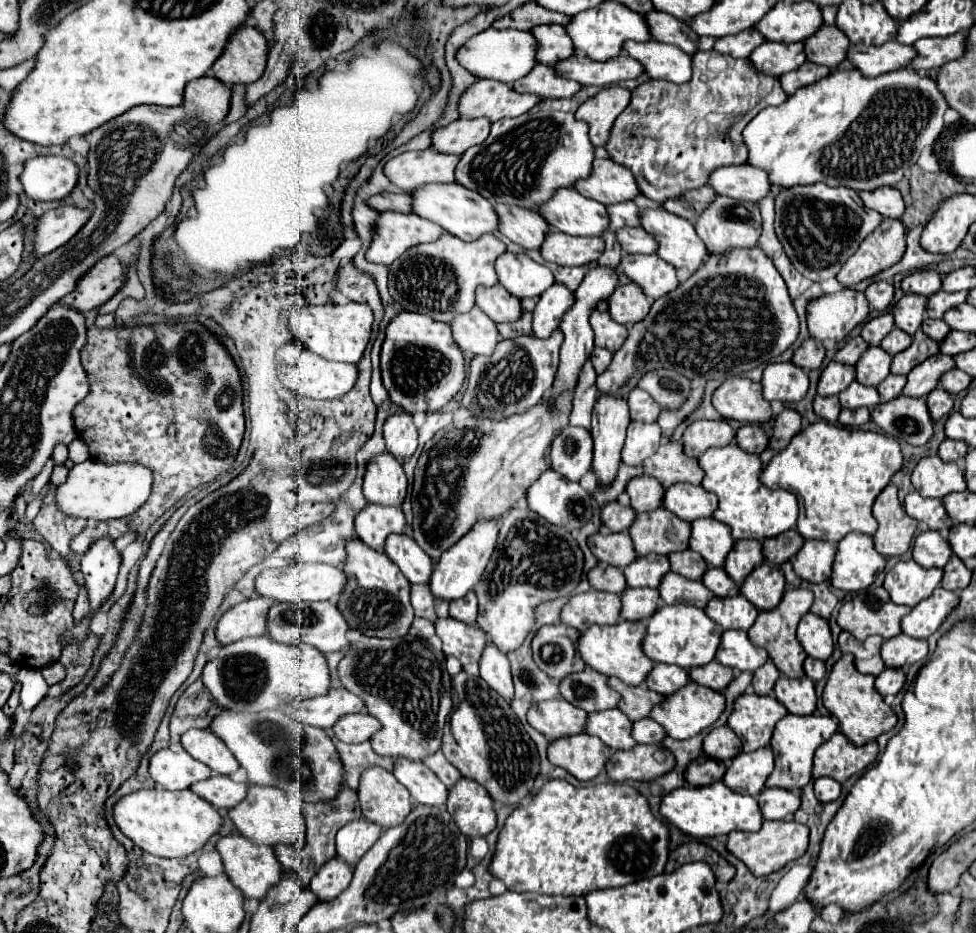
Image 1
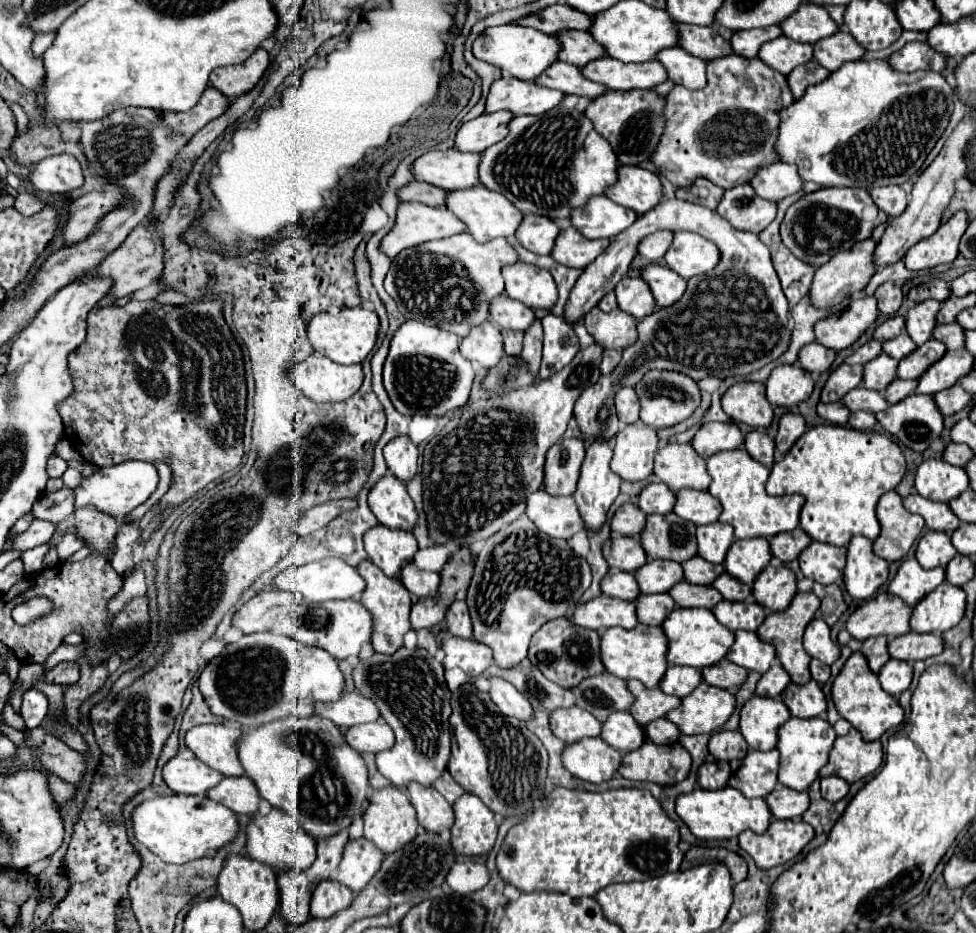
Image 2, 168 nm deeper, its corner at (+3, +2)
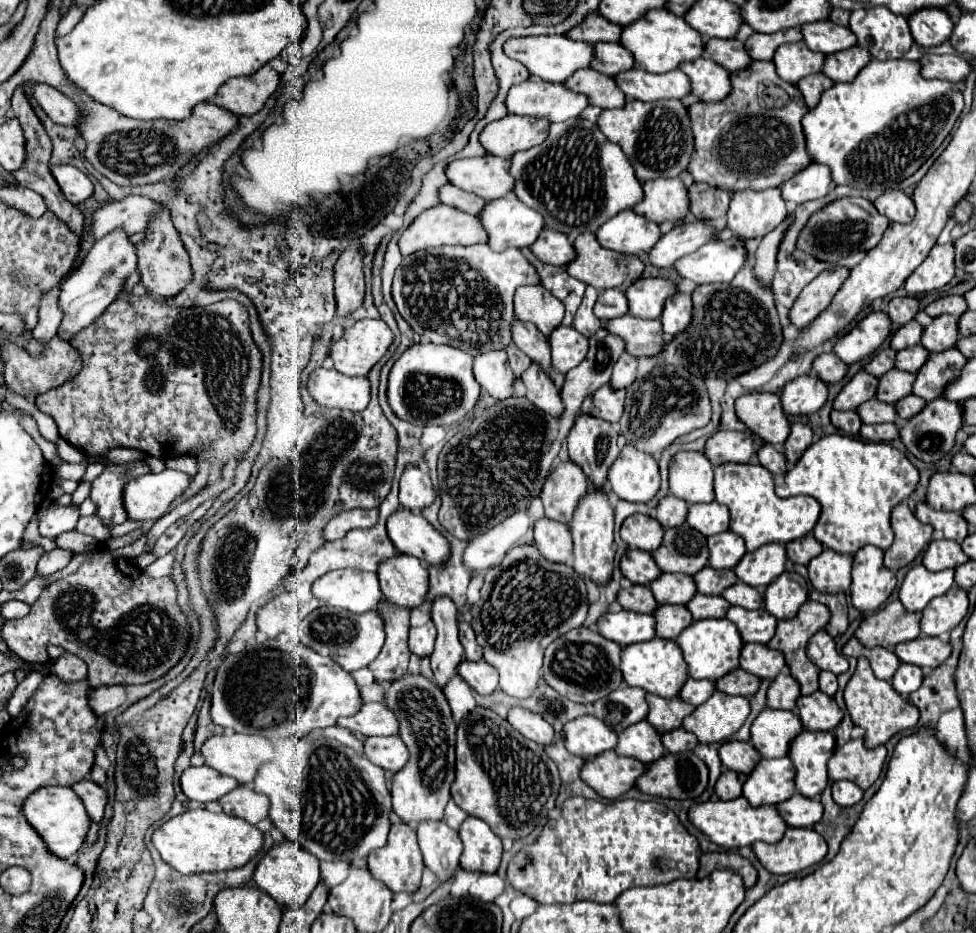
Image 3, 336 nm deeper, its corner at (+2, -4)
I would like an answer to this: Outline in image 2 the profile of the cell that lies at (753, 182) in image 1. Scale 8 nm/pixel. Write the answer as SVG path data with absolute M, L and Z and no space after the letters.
M774 162L770 166L760 168L754 178L748 182L754 192L770 202L778 202L802 188L802 178L796 174L796 166Z

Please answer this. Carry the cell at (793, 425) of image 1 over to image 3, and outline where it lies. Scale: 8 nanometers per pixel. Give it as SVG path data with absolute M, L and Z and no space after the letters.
M793 424L791 434L785 442L785 458L787 458L787 468L793 468L801 454L813 444L813 432L807 424Z

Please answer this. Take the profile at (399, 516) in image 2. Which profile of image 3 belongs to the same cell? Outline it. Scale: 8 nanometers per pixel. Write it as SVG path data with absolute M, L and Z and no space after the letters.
M405 508L389 518L387 532L399 552L415 556L427 566L441 568L451 556L447 538L439 534L423 516L405 512Z

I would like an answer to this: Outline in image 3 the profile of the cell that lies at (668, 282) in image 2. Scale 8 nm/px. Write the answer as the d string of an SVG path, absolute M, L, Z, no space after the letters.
M679 292L677 296L673 296L673 300L667 300L665 304L665 312L661 314L661 322L663 322L663 330L669 338L675 338L679 334L683 334L693 318L693 302L691 296L685 292Z

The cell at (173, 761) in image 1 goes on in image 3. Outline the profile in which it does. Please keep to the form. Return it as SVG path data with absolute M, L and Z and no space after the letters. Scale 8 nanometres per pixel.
M191 766L181 774L181 788L183 794L189 800L197 800L197 802L213 802L219 800L221 796L229 794L231 790L235 790L239 786L239 782L231 776L225 776L209 766Z

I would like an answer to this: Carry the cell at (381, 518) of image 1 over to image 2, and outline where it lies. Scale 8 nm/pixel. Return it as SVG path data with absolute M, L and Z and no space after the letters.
M384 524L372 526L364 532L364 550L368 558L388 576L398 576L402 564L412 560L418 550L416 538L406 530L392 530Z

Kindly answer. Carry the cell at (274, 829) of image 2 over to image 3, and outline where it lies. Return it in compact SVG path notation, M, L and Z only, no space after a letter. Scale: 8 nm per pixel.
M283 840L261 858L253 874L253 882L259 890L269 894L281 908L301 908L319 884L319 860L309 852L303 852L299 846Z

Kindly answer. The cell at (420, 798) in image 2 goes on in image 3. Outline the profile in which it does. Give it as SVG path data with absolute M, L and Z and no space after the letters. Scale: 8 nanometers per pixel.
M425 822L417 826L417 838L425 866L437 876L437 884L445 884L459 868L463 850L459 834L445 822Z

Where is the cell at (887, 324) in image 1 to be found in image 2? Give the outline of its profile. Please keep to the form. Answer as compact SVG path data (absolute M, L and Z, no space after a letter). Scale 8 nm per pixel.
M892 316L888 320L884 320L882 324L876 326L872 338L878 342L886 342L890 338L896 338L900 332L904 330L904 318L902 316Z

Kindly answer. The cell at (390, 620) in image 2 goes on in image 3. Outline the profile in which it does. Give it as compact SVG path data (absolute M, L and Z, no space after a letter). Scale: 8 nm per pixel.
M381 602L377 610L385 616L387 640L379 656L369 664L369 670L373 672L377 684L385 684L395 682L407 674L407 664L411 656L407 648L409 612L405 612L403 608L393 608L385 602Z

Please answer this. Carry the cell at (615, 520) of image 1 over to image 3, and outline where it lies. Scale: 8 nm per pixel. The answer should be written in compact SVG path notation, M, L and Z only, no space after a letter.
M633 514L623 522L619 534L623 542L629 544L629 548L655 552L661 546L665 530L655 518L645 514Z

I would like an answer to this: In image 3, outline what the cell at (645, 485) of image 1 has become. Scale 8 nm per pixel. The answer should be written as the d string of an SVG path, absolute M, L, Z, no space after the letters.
M669 494L657 506L657 520L665 528L677 528L687 520L687 502Z

